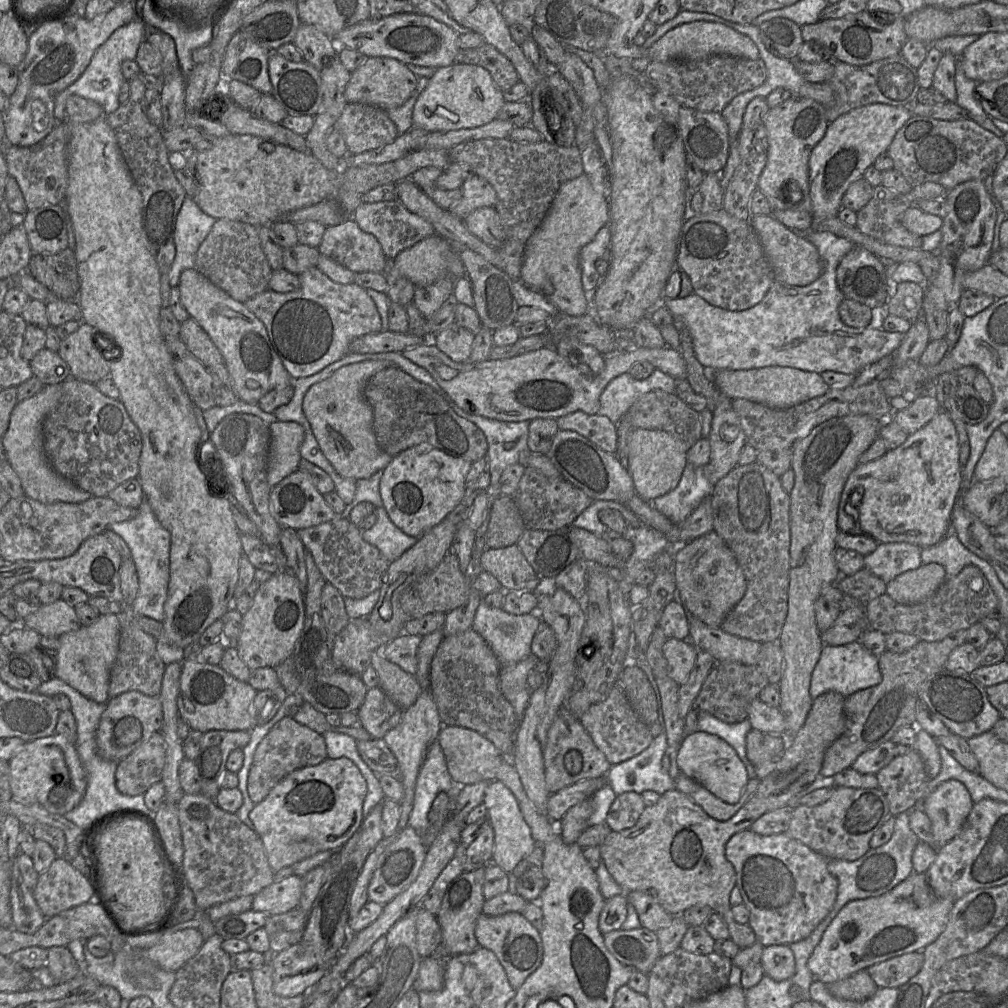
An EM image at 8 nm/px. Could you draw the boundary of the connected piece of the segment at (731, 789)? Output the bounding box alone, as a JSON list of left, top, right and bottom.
[676,732,750,804]

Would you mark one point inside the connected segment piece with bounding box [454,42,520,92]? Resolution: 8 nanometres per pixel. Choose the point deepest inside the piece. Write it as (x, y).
(502, 71)

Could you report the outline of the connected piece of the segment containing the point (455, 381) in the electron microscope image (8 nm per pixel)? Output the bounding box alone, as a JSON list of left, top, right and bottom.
[402,343,686,422]

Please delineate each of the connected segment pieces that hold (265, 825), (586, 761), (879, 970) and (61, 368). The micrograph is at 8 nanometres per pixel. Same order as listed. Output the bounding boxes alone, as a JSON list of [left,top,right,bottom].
[[249,758,367,872],[543,702,612,794],[867,951,923,988],[30,348,71,385]]

